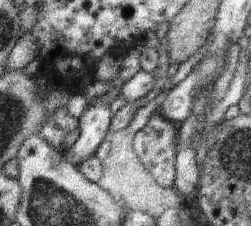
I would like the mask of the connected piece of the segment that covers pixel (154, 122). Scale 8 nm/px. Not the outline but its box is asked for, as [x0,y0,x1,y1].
[133,111,181,188]

